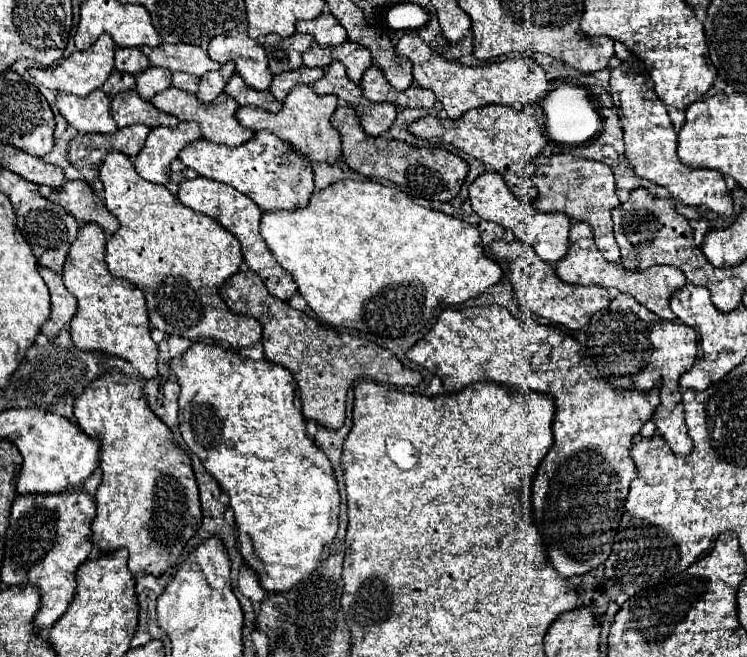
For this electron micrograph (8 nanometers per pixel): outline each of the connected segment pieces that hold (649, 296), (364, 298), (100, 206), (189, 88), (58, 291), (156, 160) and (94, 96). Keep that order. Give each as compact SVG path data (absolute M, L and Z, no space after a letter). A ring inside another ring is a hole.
M576 222L570 228L570 240L568 240L568 254L562 258L562 262L556 264L556 274L562 282L570 284L570 286L604 286L604 288L616 288L622 294L628 294L632 298L636 298L642 306L646 306L648 310L652 310L656 316L674 322L676 316L670 310L670 296L684 288L686 278L678 268L672 266L654 266L650 270L644 272L630 272L618 264L610 264L602 258L602 254L598 252L598 248L594 246L594 238L592 238L592 230L588 224L584 222Z
M346 178L346 180L340 180L336 184L330 184L326 190L322 190L318 194L312 194L310 204L304 210L296 210L292 214L290 212L266 212L262 216L260 234L266 240L268 250L274 254L276 262L286 272L290 272L290 276L298 284L298 292L304 296L304 300L314 310L314 314L318 316L320 322L324 322L328 326L334 326L334 328L352 328L352 330L360 330L360 332L378 334L380 338L400 338L400 336L406 336L406 334L414 334L414 332L422 330L422 326L426 326L426 322L430 322L436 308L456 306L456 304L462 304L462 302L466 302L466 300L470 300L474 296L480 296L484 290L498 284L500 278L502 278L500 264L496 264L496 262L492 262L490 258L484 256L482 242L480 242L480 232L472 224L462 222L462 220L458 220L454 216L430 210L430 208L422 208L422 206L414 204L396 186L394 188L384 186L382 182L374 182L374 180L358 182L358 180Z
M64 182L62 188L50 188L40 186L40 192L46 196L46 200L62 206L66 212L70 212L78 224L98 224L108 236L114 234L114 230L120 228L120 222L116 216L108 212L104 202L92 192L92 188L86 182Z
M174 72L172 74L172 86L186 90L188 94L196 94L198 92L198 78L184 74L184 72Z
M38 266L38 270L40 270L40 276L44 278L46 286L50 288L50 296L52 296L52 314L50 314L50 320L44 324L42 332L48 338L56 338L62 330L68 328L70 320L74 318L76 298L66 290L60 274L54 274L52 270L42 268L42 266Z
M180 122L178 128L166 130L166 128L152 128L144 148L134 158L136 172L154 184L166 184L170 180L170 164L178 158L180 150L200 140L200 128L192 122Z
M102 90L92 92L86 98L78 98L72 94L58 94L56 108L66 118L70 126L74 126L80 134L100 132L114 134L118 130L110 112L110 98L102 94Z

